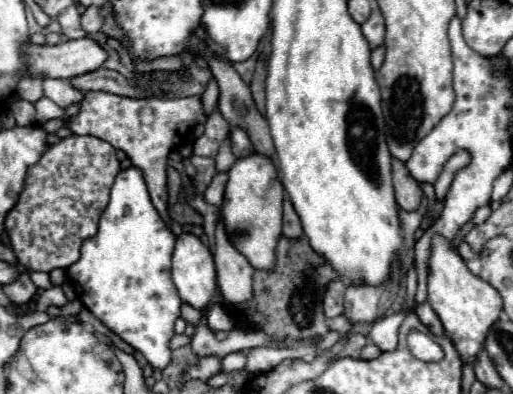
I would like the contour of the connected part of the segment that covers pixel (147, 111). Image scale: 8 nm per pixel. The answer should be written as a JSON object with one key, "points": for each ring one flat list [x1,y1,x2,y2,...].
{"points":[[89,91,81,101,81,111,67,123,67,127,75,135,93,135,107,141,115,149,125,151,125,155,131,159,131,165,143,171,149,197,165,225,171,229,171,219,167,213,167,157,175,147,181,145,193,125,205,121,207,115,199,95,131,99,107,91]]}

